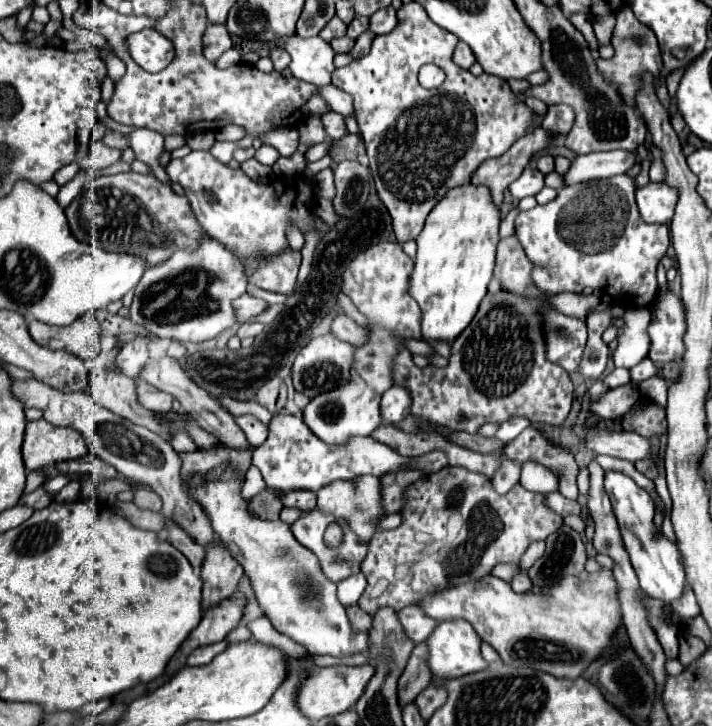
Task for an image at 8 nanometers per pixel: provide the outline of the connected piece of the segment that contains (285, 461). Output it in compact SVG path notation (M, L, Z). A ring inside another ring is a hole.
M274 415L268 439L256 447L252 455L252 465L260 469L266 485L282 491L318 491L336 479L354 479L356 475L366 473L380 477L384 473L398 471L404 463L412 463L414 469L422 469L424 473L436 473L448 465L448 459L444 451L430 451L420 457L402 457L372 437L356 437L342 447L330 447L322 443L300 417L294 415Z

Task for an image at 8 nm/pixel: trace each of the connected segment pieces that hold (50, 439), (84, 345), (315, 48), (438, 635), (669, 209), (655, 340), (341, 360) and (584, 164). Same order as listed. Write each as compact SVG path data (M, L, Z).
M46 419L30 421L22 443L22 457L28 471L40 469L48 463L78 459L88 453L82 435L68 427L56 427Z
M92 313L78 317L66 327L30 321L28 331L32 339L54 351L68 351L82 359L94 359L100 353L100 325Z
M292 35L286 39L284 49L292 57L288 67L296 79L318 87L330 83L330 75L334 71L332 59L336 55L330 43L320 37L302 39L300 35Z
M448 619L448 621L440 621L434 631L430 633L430 637L426 639L428 645L428 667L434 673L434 677L442 679L442 677L460 677L466 673L476 673L488 667L488 663L482 659L480 655L480 637L474 631L474 627L470 627L468 621L462 619Z
M648 183L636 191L636 203L642 221L668 223L674 215L674 203L678 195L666 183Z
M670 289L658 297L656 309L652 311L652 321L648 325L650 351L648 359L654 363L678 361L684 355L684 335L686 335L686 307L678 295Z
M322 335L312 339L296 357L294 367L292 367L292 379L294 379L294 389L308 395L314 399L320 393L332 391L334 387L340 387L350 381L350 369L354 365L356 357L356 347L352 347L346 341L336 339L334 335Z
M628 151L588 153L574 157L568 173L564 173L564 185L578 185L594 179L608 179L626 173L634 165L634 155Z

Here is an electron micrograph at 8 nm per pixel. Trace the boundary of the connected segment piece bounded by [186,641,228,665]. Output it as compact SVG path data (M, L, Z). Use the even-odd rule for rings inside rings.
M220 641L220 643L214 643L214 645L206 645L206 647L198 647L190 653L190 657L186 659L186 665L204 665L204 663L210 663L218 653L222 653L226 649L226 641Z

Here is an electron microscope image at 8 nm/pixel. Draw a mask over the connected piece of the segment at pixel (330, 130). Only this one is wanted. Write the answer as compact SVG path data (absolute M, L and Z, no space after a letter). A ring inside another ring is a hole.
M328 111L326 115L322 115L322 123L324 123L324 131L330 139L340 139L342 135L346 135L346 127L344 127L344 117Z

